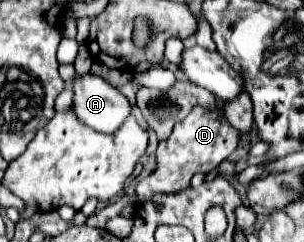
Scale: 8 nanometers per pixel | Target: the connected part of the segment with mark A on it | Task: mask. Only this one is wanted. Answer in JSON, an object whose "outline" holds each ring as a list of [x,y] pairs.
{"outline":[[[95,74],[75,76],[71,80],[73,112],[89,128],[111,134],[131,114],[129,100],[107,80]]]}

